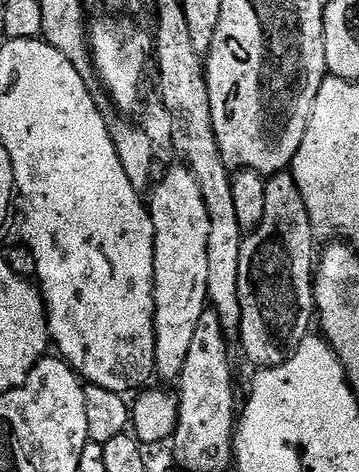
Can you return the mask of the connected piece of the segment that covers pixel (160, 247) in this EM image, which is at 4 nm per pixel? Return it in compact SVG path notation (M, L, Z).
M178 166L159 180L152 185L153 197L147 200L151 222L155 226L155 372L158 377L176 381L183 370L183 362L187 362L195 326L199 326L199 318L203 318L207 311L209 215L199 182L190 168Z

